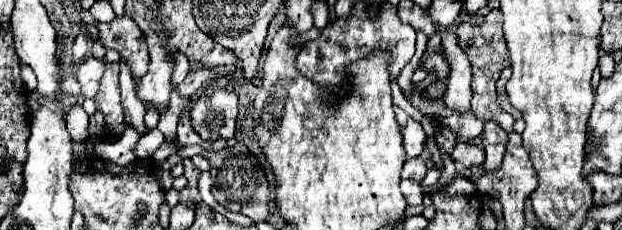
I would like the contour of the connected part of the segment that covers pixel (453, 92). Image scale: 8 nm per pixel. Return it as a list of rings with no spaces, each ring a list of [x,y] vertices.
[[[439,33],[441,35],[441,45],[451,59],[451,75],[447,81],[447,89],[443,95],[443,101],[447,107],[455,111],[471,111],[469,101],[471,101],[471,65],[467,55],[461,51],[457,45],[457,35],[455,33]]]

